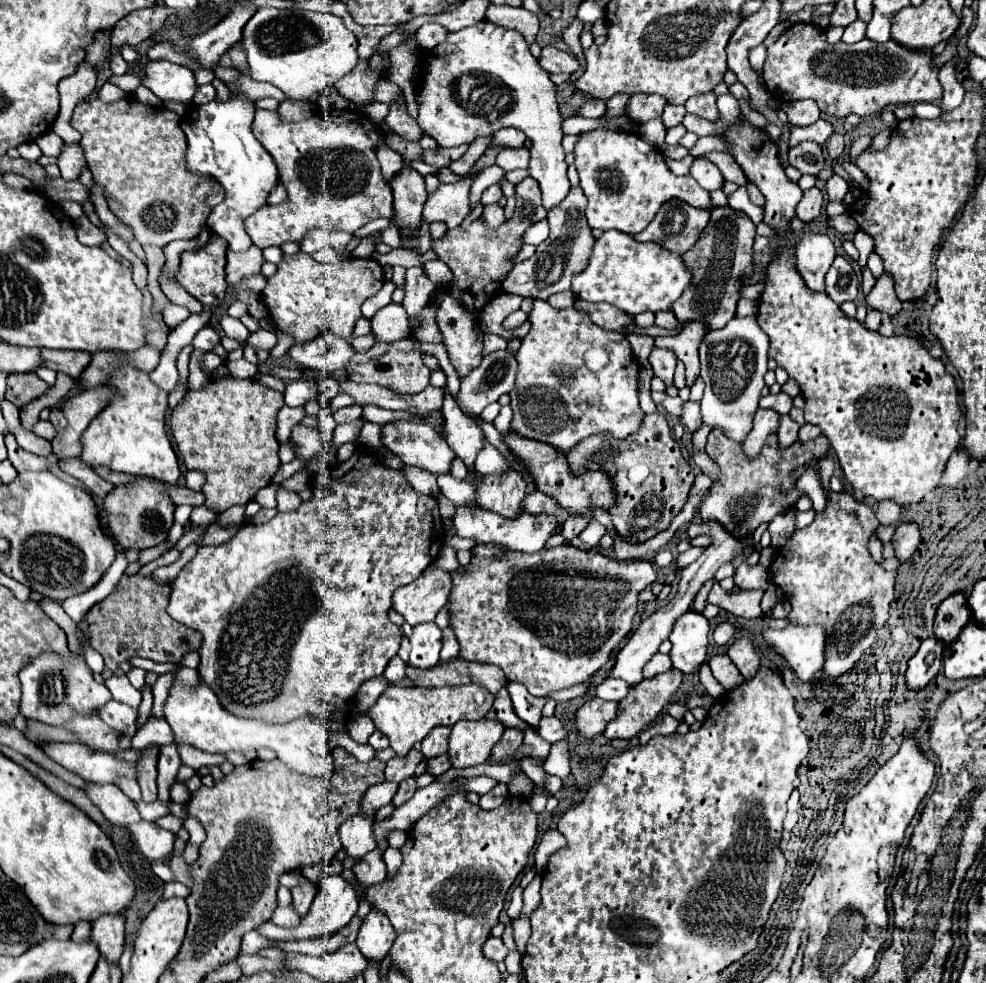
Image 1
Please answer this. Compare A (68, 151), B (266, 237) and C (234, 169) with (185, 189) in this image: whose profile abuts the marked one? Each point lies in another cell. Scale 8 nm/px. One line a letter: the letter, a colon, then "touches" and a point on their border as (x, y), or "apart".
A: touches (83, 153)
B: apart
C: touches (200, 174)

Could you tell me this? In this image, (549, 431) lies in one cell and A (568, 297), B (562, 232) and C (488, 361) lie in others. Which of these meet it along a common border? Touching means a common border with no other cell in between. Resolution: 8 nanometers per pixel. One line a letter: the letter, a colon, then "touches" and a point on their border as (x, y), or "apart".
A: touches (555, 307)
B: touches (539, 298)
C: touches (515, 374)

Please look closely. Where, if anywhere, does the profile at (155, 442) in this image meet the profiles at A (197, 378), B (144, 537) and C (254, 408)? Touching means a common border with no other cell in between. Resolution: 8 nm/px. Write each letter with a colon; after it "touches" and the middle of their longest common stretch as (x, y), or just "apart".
A: apart
B: touches (155, 478)
C: touches (173, 446)

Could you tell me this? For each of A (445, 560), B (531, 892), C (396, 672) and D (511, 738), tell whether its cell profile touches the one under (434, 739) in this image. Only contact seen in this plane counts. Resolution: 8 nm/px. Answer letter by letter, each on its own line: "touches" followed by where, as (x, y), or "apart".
A: apart
B: apart
C: apart
D: apart

